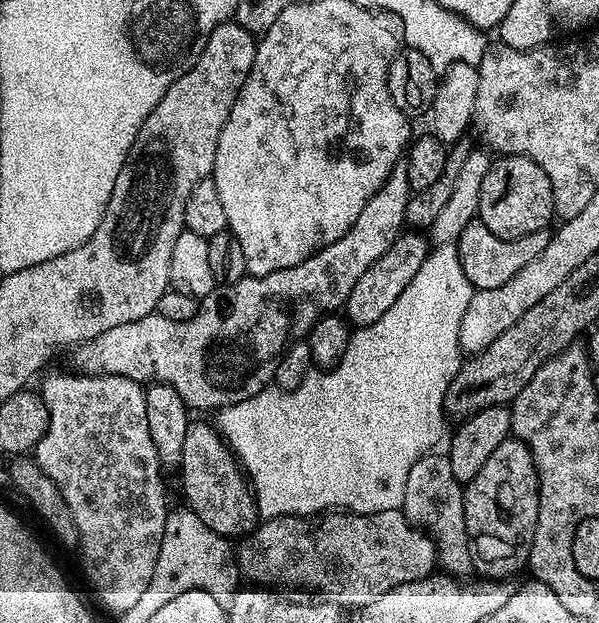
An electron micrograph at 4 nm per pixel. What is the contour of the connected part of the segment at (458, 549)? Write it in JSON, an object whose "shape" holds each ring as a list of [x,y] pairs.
{"shape":[[[428,454],[423,456],[409,470],[409,479],[405,481],[405,498],[402,514],[410,524],[424,533],[433,534],[437,541],[437,556],[444,573],[455,578],[463,578],[472,571],[471,551],[467,545],[465,530],[465,506],[463,505],[464,485],[453,478],[453,466],[446,455]]]}

